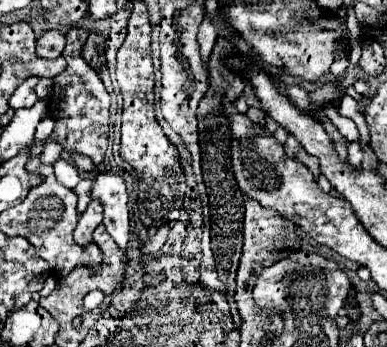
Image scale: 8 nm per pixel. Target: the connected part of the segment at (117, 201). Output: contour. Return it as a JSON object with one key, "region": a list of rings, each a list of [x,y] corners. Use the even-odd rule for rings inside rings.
{"region":[[[118,174],[96,176],[90,190],[90,198],[100,200],[104,208],[104,226],[108,234],[122,250],[126,250],[130,220],[128,220],[128,194],[126,194],[124,178]]]}

